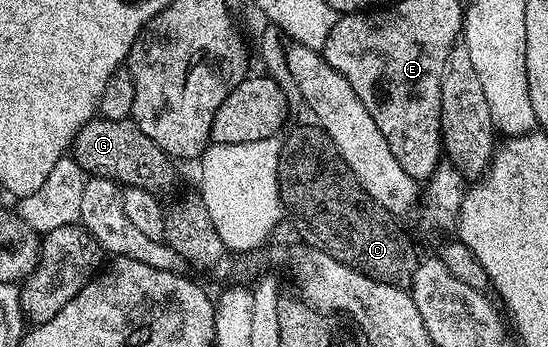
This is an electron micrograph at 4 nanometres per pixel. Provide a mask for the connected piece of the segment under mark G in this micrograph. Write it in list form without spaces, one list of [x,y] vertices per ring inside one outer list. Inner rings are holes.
[[[95,117],[81,127],[72,144],[72,157],[82,171],[92,177],[112,179],[116,183],[146,189],[164,195],[176,183],[175,162],[134,121]]]

